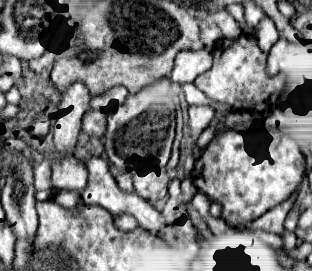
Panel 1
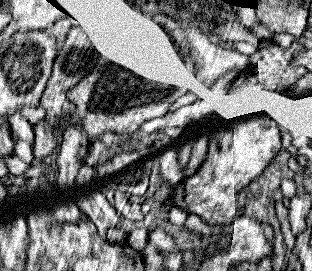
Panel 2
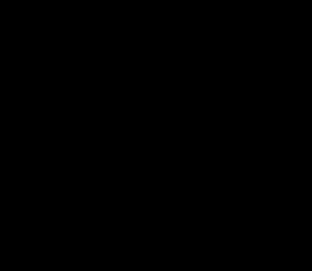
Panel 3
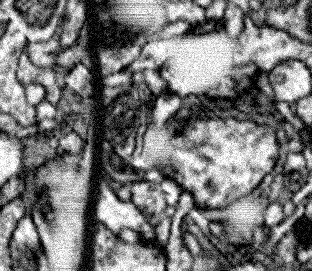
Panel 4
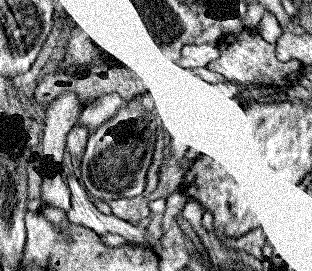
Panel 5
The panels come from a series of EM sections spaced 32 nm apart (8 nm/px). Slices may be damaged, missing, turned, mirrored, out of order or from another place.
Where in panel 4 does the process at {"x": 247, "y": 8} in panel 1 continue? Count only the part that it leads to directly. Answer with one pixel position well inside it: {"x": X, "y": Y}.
{"x": 215, "y": 12}

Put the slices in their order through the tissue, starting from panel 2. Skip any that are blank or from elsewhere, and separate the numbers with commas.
2, 4, 5, 1

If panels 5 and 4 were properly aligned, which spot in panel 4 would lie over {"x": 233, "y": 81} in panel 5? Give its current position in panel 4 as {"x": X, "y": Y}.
{"x": 176, "y": 92}

